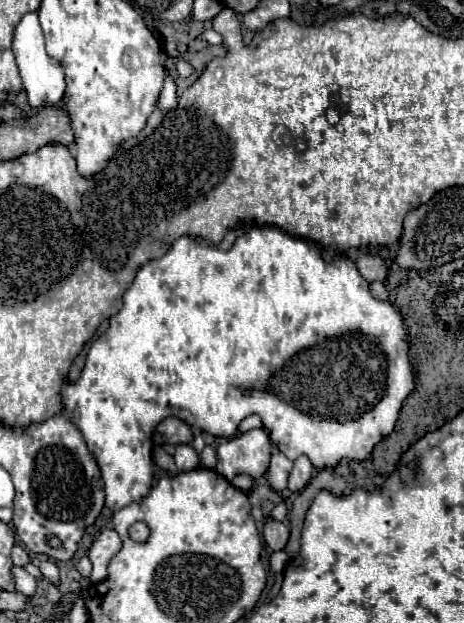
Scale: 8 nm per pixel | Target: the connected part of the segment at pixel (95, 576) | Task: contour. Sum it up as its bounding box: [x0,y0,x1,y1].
[89,529,121,583]

